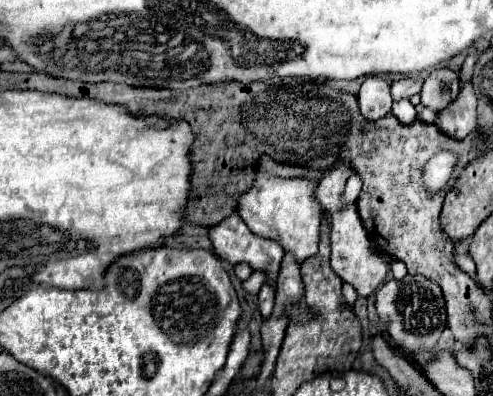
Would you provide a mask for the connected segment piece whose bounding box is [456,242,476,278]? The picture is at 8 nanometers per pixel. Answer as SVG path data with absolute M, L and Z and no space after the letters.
M462 242L462 246L458 248L458 254L456 254L456 264L470 276L470 278L474 278L476 276L476 264L474 264L474 260L466 254L466 242Z

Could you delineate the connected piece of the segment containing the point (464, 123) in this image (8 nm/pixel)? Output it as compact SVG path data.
M472 84L461 88L458 100L440 111L434 124L456 140L466 138L476 128L476 94L472 90Z

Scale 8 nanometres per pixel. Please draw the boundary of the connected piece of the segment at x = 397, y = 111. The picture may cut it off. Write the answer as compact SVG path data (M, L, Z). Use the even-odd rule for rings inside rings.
M400 100L400 102L394 102L392 104L392 114L404 122L404 124L412 124L414 118L416 118L416 110L414 106L410 104L410 100Z

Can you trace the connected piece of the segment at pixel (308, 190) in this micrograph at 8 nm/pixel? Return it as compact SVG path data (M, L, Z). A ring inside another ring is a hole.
M258 170L252 188L240 196L236 212L242 216L242 220L254 234L276 240L286 252L292 252L298 262L302 262L318 252L320 222L324 212L312 192L314 182L306 178L280 178Z

